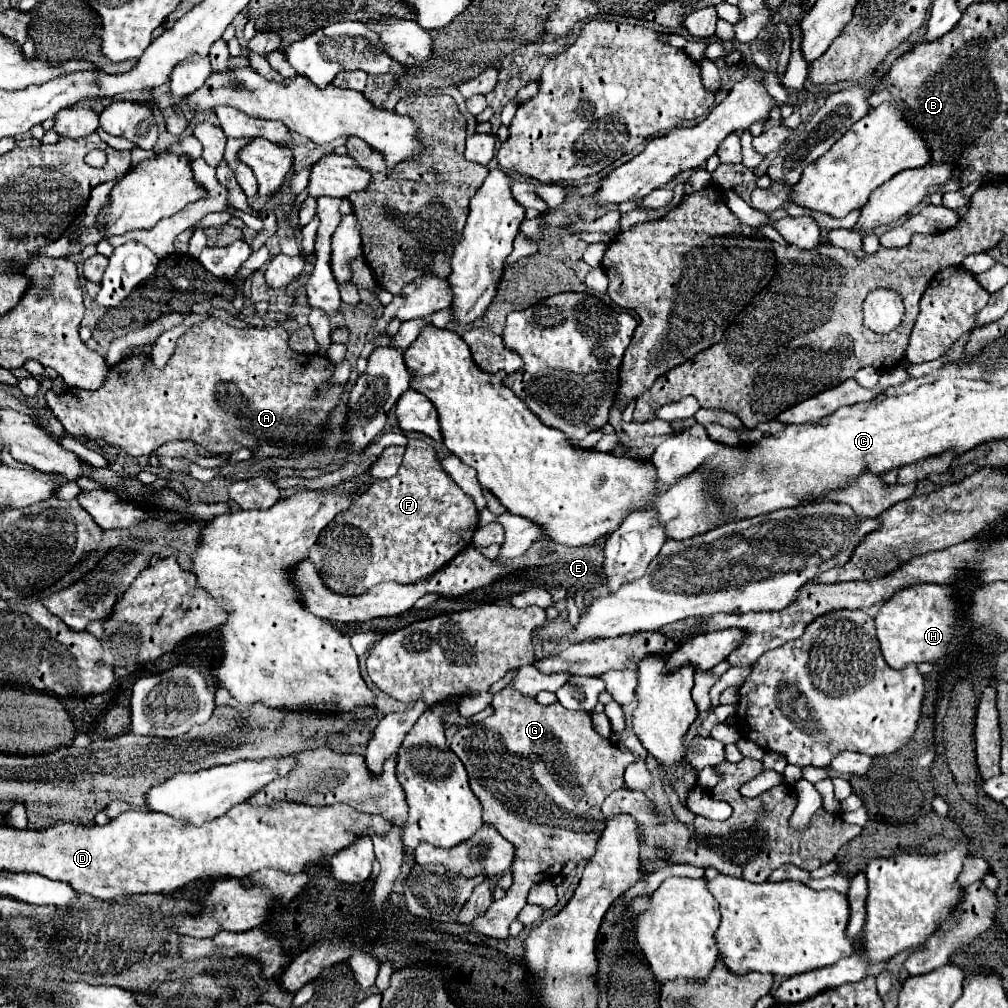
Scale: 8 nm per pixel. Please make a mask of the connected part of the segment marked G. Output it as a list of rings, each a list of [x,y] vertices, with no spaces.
[[[512,686],[498,692],[490,706],[494,712],[478,724],[460,728],[454,734],[450,748],[462,760],[468,772],[470,788],[482,804],[484,822],[494,826],[496,832],[516,848],[516,858],[512,864],[514,882],[506,896],[502,900],[494,900],[482,916],[474,918],[466,926],[482,936],[508,938],[508,926],[526,906],[530,886],[552,880],[556,874],[560,874],[566,860],[586,862],[592,858],[596,842],[606,826],[600,804],[608,794],[624,786],[624,770],[634,762],[634,756],[596,734],[588,712],[566,710],[560,704],[542,706],[534,698],[516,692]]]

